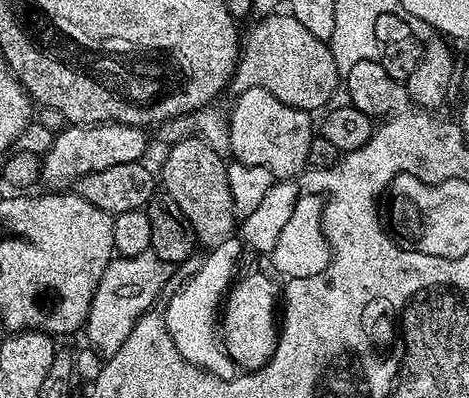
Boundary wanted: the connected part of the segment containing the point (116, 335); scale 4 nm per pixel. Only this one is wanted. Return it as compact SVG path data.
M152 252L130 258L114 257L99 280L99 288L95 288L95 296L83 327L83 334L89 337L88 349L100 354L102 359L119 352L123 340L131 336L131 328L135 328L135 324L148 310L154 309L156 302L153 301L168 284L173 270L174 267L167 260Z

